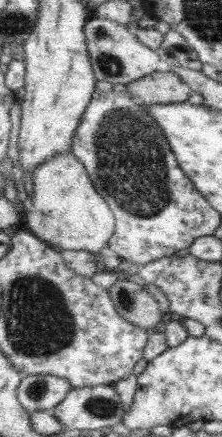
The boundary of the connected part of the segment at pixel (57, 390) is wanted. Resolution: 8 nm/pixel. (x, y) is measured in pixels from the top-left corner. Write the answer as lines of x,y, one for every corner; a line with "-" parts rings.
27,375
18,389
18,398
31,412
53,411
73,389
66,377

